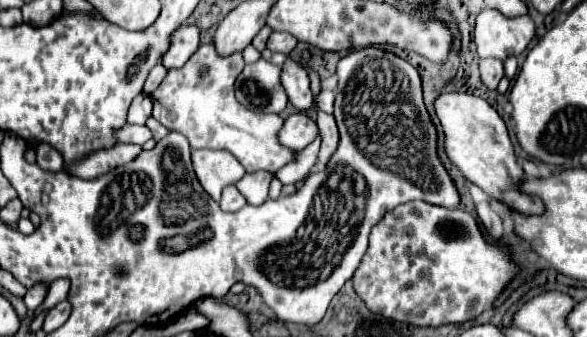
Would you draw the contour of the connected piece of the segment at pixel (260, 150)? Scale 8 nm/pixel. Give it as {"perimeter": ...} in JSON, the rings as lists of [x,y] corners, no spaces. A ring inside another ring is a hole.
{"perimeter":[[[213,42],[201,44],[183,68],[167,72],[155,90],[151,116],[165,128],[181,132],[193,148],[227,150],[245,166],[247,172],[277,172],[295,160],[297,152],[279,144],[279,130],[283,126],[283,118],[279,114],[247,110],[237,102],[233,84],[243,66],[245,62],[241,52],[219,56]]]}

